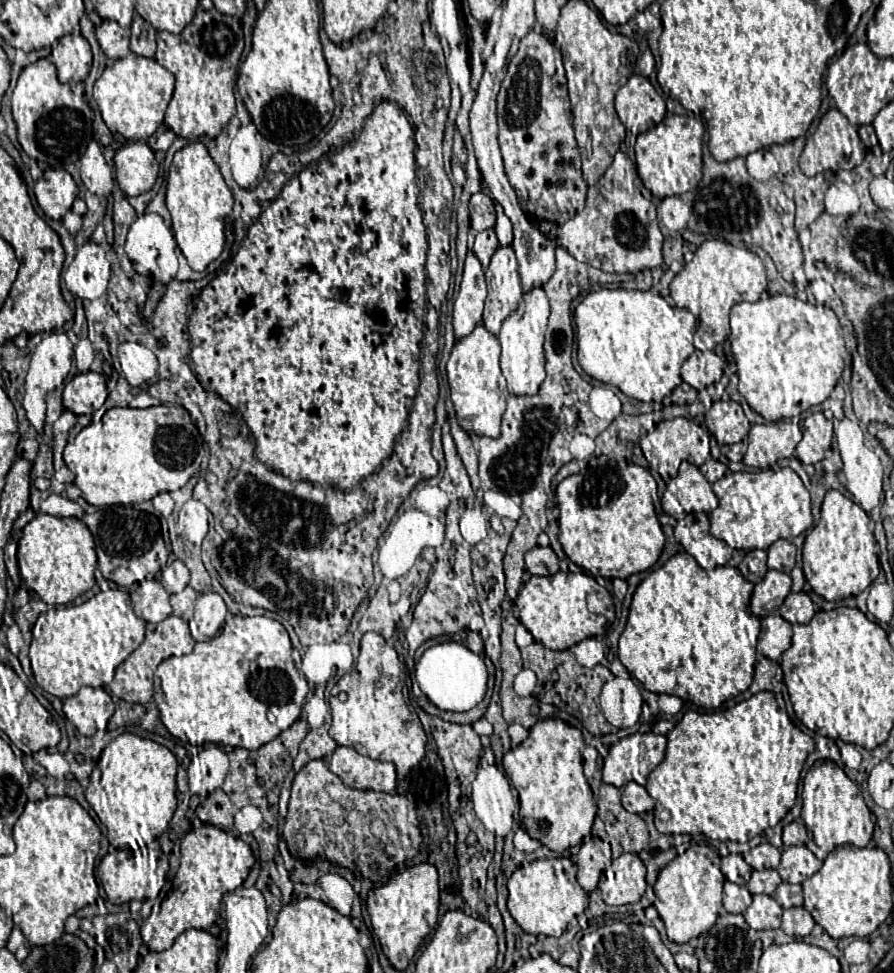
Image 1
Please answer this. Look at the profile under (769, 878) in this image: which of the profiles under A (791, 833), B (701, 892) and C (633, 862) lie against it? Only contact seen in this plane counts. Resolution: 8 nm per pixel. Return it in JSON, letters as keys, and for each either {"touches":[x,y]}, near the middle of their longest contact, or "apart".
{"A":"apart","B":"apart","C":"apart"}

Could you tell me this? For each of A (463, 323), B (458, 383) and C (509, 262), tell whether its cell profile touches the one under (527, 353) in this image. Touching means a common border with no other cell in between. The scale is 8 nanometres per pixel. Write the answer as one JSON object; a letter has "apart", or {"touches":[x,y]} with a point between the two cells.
{"A":"apart","B":{"touches":[499,364]},"C":{"touches":[511,313]}}

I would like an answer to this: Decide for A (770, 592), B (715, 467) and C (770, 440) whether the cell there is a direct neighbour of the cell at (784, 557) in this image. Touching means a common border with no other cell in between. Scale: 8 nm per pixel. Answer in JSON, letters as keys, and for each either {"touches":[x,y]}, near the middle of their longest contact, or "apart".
{"A":{"touches":[779,570]},"B":"apart","C":"apart"}

